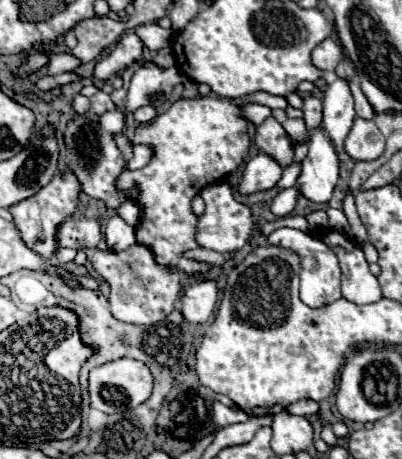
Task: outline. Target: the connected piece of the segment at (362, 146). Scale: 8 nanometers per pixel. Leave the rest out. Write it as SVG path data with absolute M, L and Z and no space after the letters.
M362 117L354 119L354 125L344 141L346 153L356 161L372 161L380 157L384 151L384 135L378 131L374 121L366 121Z

